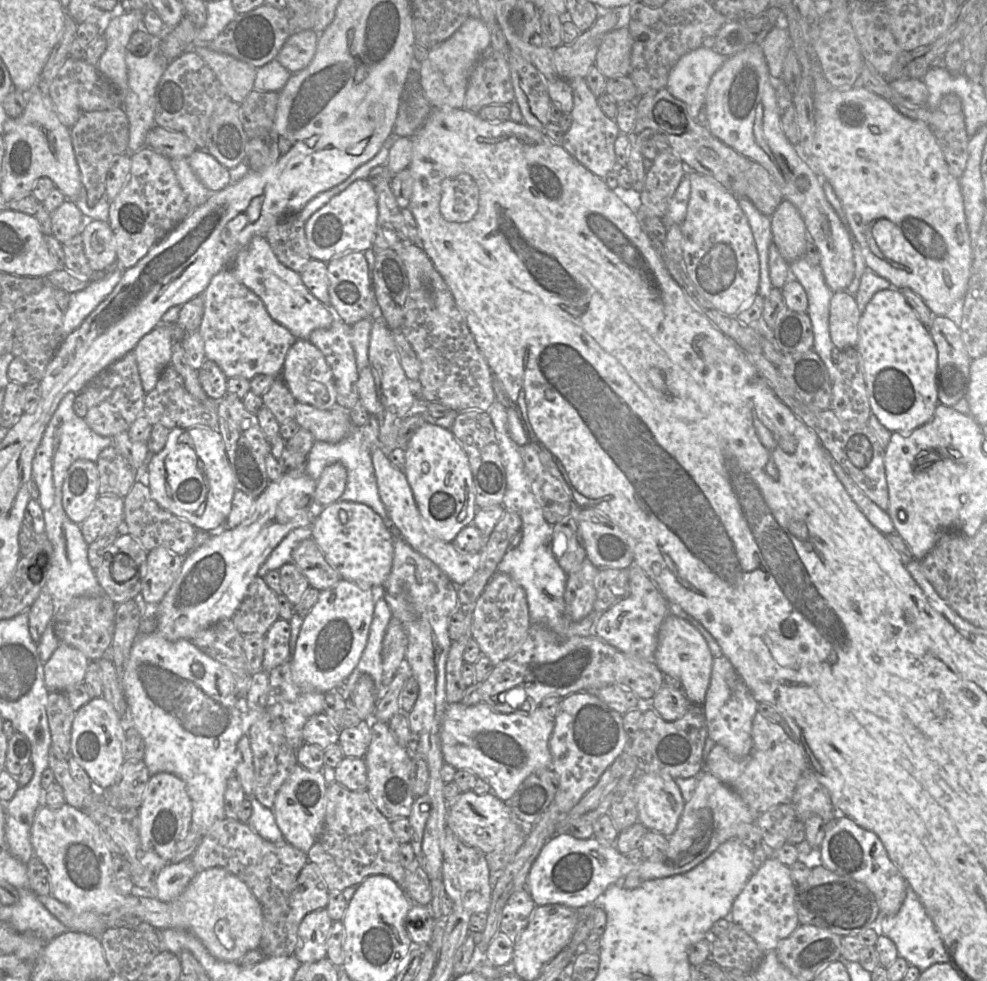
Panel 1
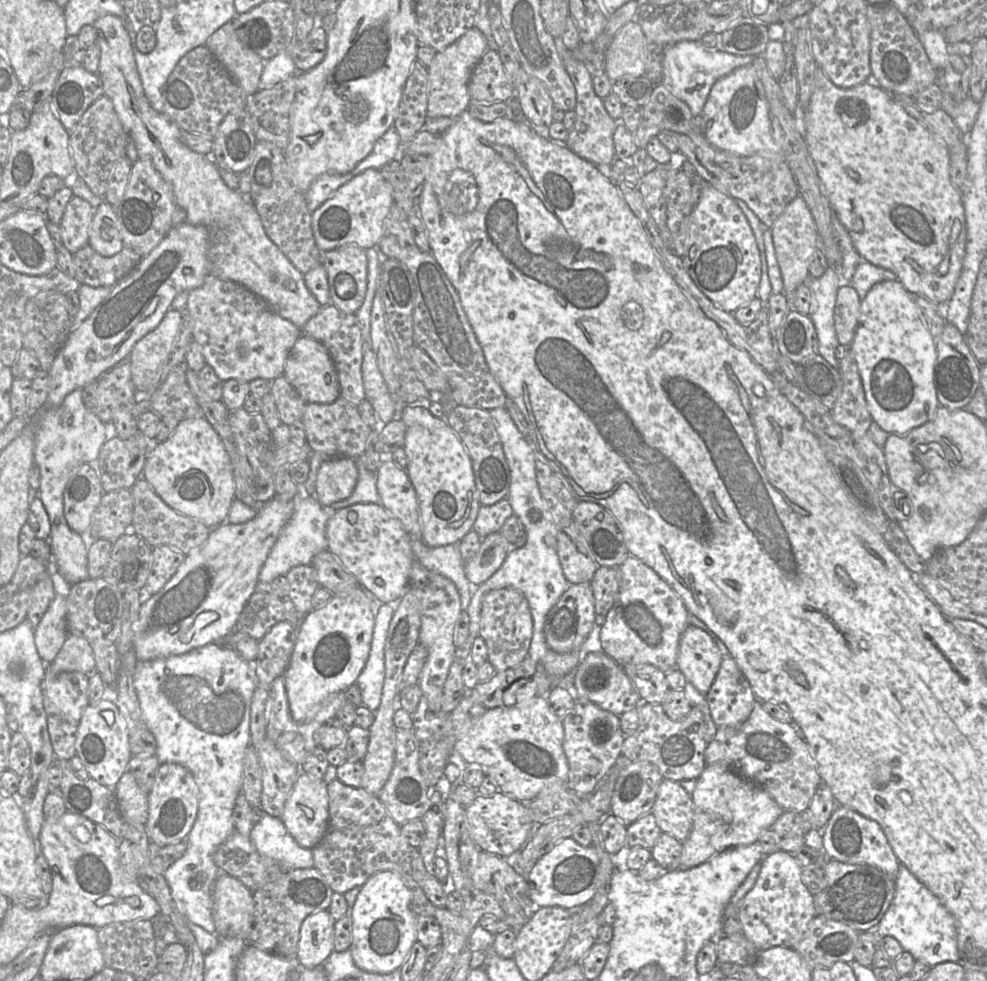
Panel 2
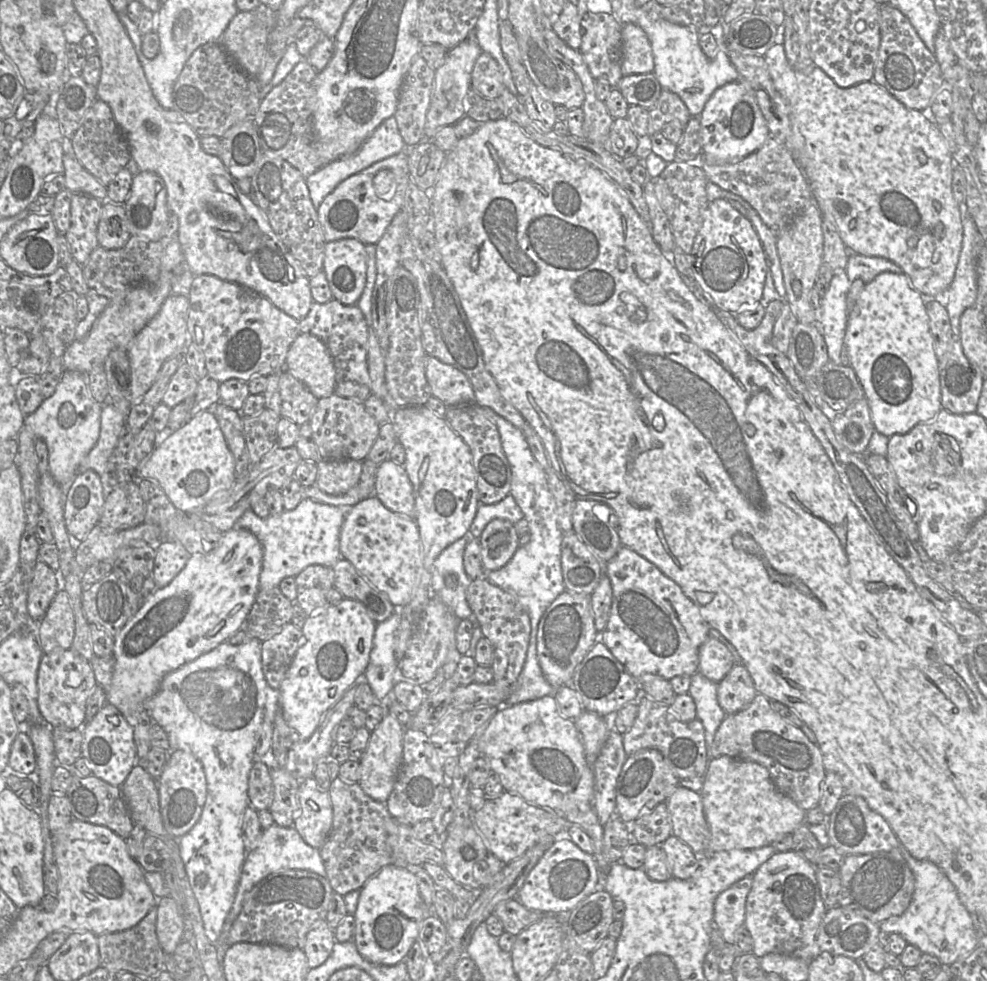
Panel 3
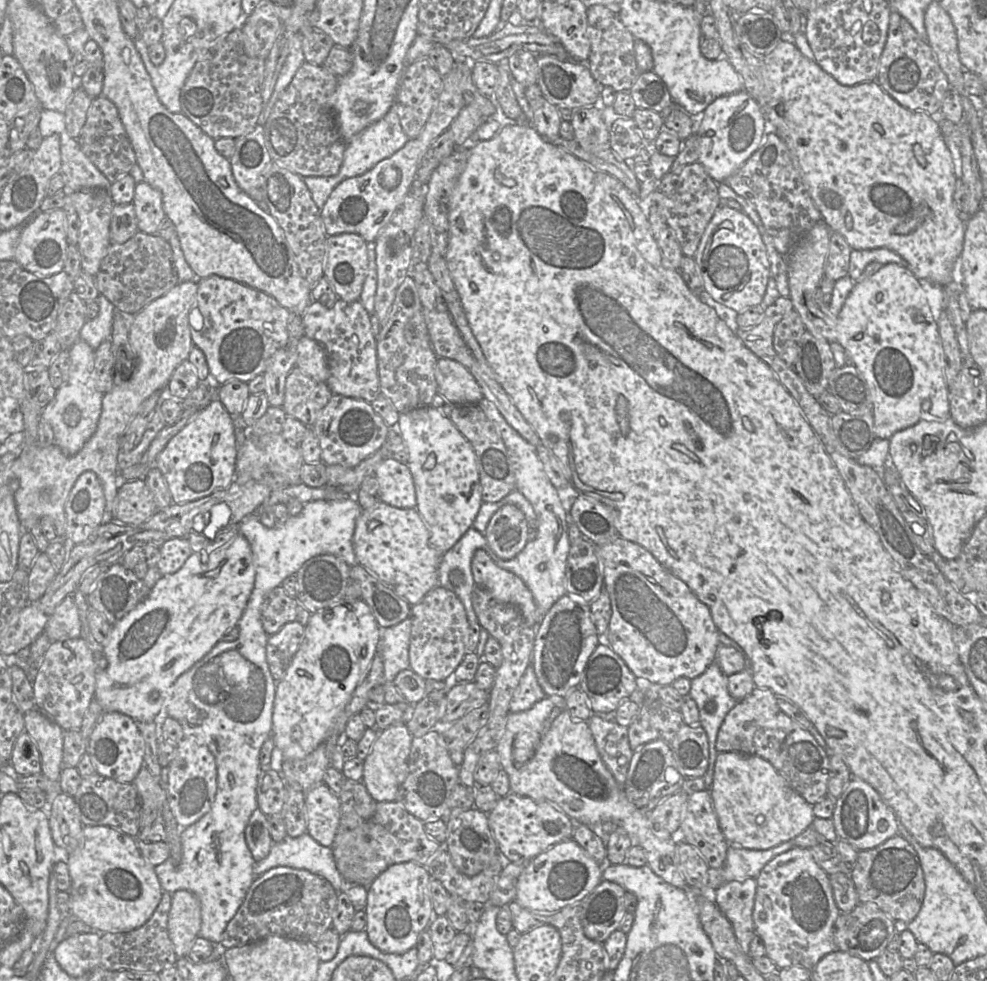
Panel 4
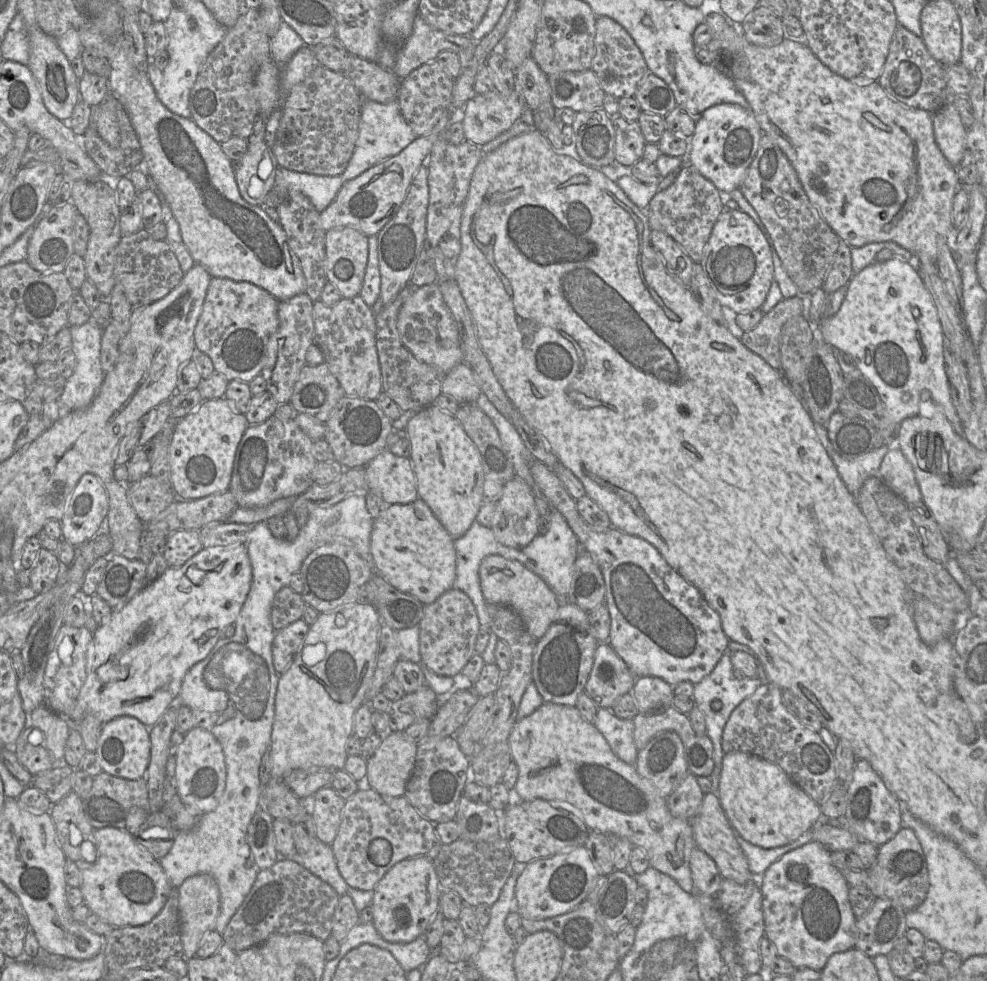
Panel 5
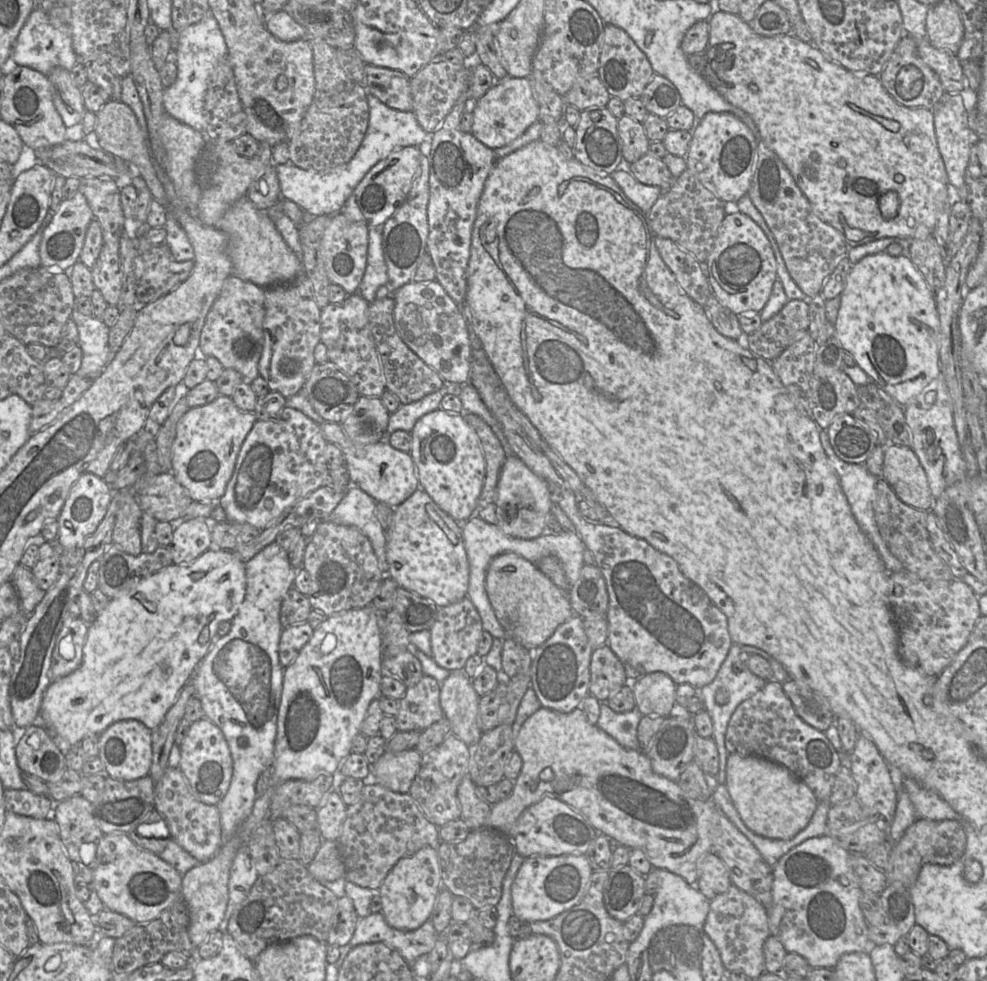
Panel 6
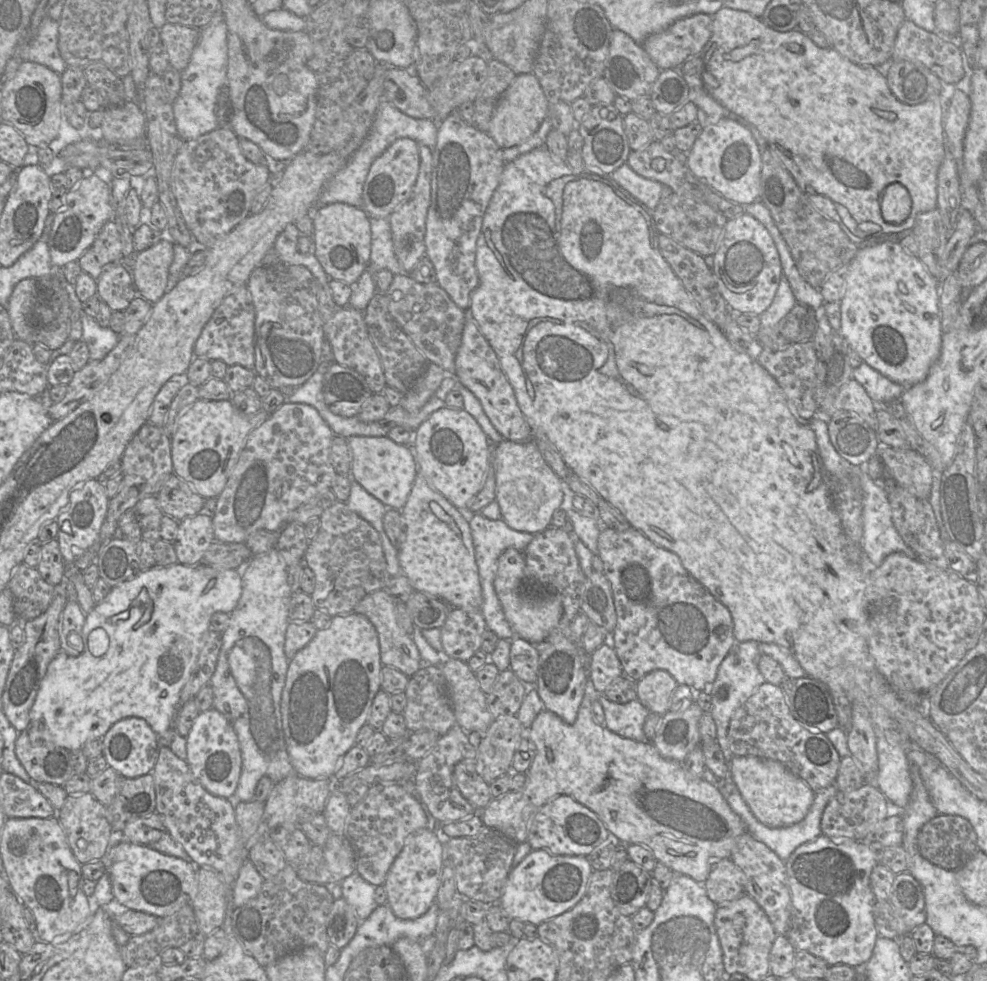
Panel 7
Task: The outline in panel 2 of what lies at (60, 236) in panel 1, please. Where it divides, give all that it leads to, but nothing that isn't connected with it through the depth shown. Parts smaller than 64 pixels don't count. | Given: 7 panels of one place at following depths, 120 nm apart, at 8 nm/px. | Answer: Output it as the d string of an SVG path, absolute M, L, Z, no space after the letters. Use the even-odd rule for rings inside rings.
M73 196L67 203L59 223L63 245L75 253L89 245L89 228L95 214L95 208L85 199Z

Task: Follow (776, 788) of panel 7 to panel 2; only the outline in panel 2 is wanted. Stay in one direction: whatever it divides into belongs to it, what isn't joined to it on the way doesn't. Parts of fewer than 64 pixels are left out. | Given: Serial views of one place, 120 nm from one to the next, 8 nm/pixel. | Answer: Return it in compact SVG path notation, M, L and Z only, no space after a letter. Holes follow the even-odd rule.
M722 763L706 764L691 797L693 827L682 843L679 869L690 869L727 849L757 842L760 834L785 811L764 789Z

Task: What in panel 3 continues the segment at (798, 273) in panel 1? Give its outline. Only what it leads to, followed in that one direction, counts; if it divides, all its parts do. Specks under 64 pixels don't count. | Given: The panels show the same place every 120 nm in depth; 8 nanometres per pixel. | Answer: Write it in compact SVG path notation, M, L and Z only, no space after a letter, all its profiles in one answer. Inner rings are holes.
M845 271L833 272L818 310L818 329L824 337L829 360L835 364L841 364L840 352L844 345L848 316L846 297L850 285Z

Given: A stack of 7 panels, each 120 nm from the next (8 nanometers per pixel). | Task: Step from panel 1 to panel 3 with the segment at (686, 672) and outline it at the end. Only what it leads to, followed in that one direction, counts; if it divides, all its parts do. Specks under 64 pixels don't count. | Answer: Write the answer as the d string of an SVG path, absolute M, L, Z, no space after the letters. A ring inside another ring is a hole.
M709 636L699 649L698 672L719 683L734 666L735 660L726 645Z

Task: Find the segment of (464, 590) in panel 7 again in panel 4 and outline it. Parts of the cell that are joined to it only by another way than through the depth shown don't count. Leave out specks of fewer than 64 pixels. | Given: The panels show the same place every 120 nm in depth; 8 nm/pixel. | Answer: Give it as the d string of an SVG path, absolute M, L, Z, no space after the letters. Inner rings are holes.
M379 500L370 508L362 509L355 523L355 530L353 534L353 549L357 561L360 565L366 567L372 573L374 573L380 580L382 580L386 585L391 587L397 595L406 600L411 606L414 604L418 604L418 602L420 602L428 592L438 586L439 565L441 562L442 554L444 552L438 552L431 544L430 533L425 525L424 520L422 519L416 508L398 508L386 504L382 500Z

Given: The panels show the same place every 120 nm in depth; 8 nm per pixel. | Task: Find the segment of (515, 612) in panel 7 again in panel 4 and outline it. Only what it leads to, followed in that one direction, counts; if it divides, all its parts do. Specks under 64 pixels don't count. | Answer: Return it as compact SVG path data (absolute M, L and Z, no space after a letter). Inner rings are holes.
M482 548L475 551L471 570L478 586L488 589L496 599L516 605L527 625L538 626L542 618L531 591L519 576L497 566Z

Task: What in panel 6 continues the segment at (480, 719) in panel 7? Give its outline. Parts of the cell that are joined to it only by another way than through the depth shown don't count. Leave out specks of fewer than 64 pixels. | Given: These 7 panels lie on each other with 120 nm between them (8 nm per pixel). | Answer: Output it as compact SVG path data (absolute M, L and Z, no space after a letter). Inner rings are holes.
M463 670L452 671L441 683L440 705L445 718L449 721L450 731L471 748L478 743L483 734L478 725L479 699L473 688L472 679Z

